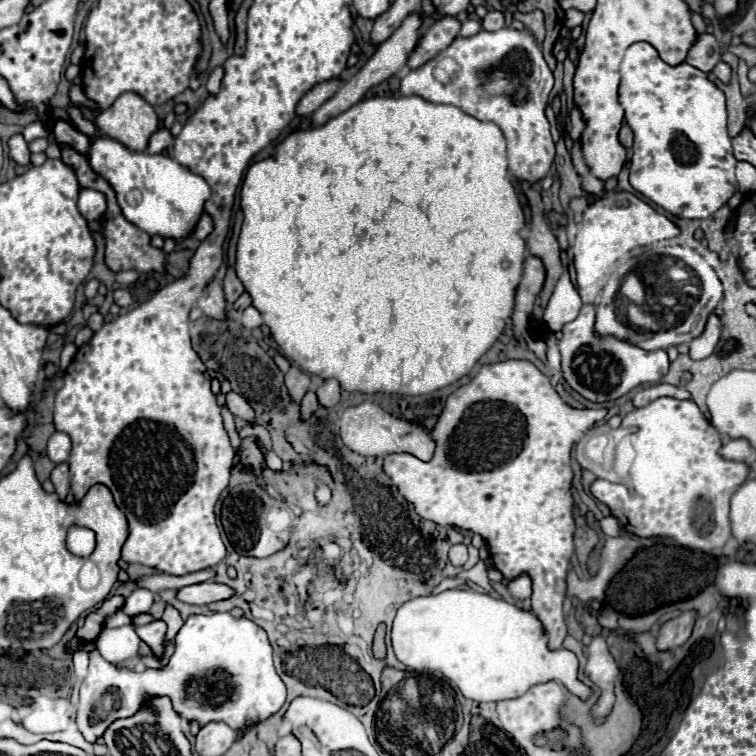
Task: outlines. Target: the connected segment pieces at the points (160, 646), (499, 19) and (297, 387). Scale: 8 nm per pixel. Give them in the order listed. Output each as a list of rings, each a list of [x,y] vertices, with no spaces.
[[[152,620],[146,626],[138,626],[136,634],[142,642],[146,642],[154,654],[154,658],[164,656],[164,642],[166,642],[166,622],[164,620]]]
[[[496,10],[488,12],[488,14],[482,18],[482,28],[484,28],[484,30],[490,30],[490,32],[504,28],[504,14],[502,14],[502,12],[496,12]]]
[[[292,366],[290,370],[288,370],[288,374],[286,374],[286,378],[284,378],[284,382],[286,382],[286,388],[288,388],[288,392],[290,392],[290,398],[296,402],[296,404],[300,404],[302,402],[302,396],[310,390],[310,376],[306,374],[306,372],[302,372],[298,366]]]

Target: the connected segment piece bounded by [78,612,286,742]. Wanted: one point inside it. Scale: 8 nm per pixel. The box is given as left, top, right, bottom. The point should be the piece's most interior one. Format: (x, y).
(221, 669)

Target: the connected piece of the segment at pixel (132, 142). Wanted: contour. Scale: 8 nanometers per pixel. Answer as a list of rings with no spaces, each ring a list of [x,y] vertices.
[[[124,92],[114,104],[94,118],[98,130],[122,142],[130,150],[144,150],[148,138],[158,130],[158,116],[154,108],[136,92]]]

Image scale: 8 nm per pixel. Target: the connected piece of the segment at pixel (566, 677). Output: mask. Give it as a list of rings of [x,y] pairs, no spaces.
[[[444,590],[440,594],[418,596],[402,604],[392,624],[392,648],[396,658],[406,668],[416,672],[440,672],[460,688],[464,698],[474,702],[514,700],[528,692],[534,684],[544,684],[550,680],[560,682],[580,700],[588,700],[594,694],[594,690],[578,678],[580,664],[576,654],[566,648],[548,648],[546,630],[532,610],[522,610],[506,600],[498,600],[476,590]]]

